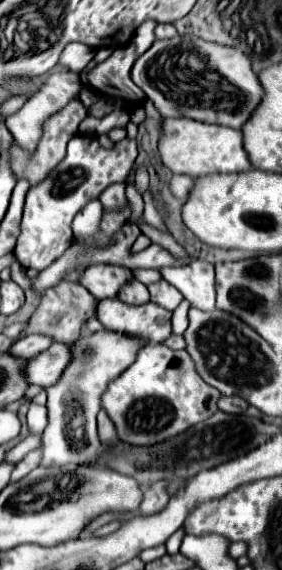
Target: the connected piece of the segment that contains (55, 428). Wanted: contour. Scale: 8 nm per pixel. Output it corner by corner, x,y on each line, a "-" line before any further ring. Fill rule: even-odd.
101,331
101,335
87,335
73,343
73,363
65,369
61,379
47,387
47,409
49,423
41,435
41,463
39,467
67,465
67,463
99,463
101,443
97,437
95,417
101,409
101,395
109,381
121,375
129,367
143,343
133,343
133,339
121,339
113,331

